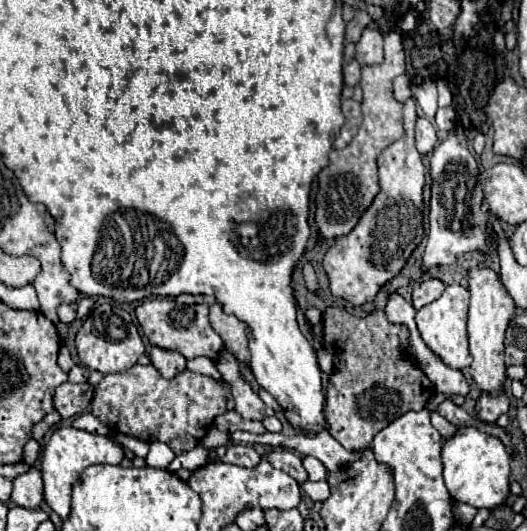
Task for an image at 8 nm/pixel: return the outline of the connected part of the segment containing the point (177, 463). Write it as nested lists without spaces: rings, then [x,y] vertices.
[[[200,444],[198,448],[194,448],[192,452],[186,452],[186,454],[182,454],[182,456],[176,456],[174,460],[172,460],[172,464],[168,466],[168,470],[170,472],[176,472],[176,470],[180,470],[180,468],[186,468],[186,470],[196,470],[196,468],[200,468],[202,464],[204,464],[204,456],[208,456],[208,452],[204,452],[204,446]]]

